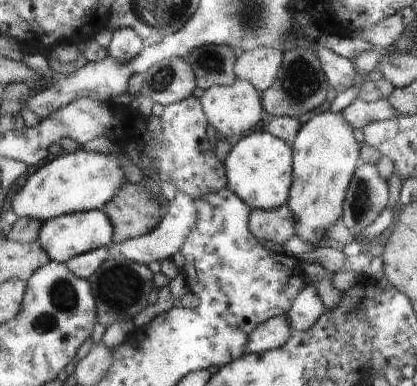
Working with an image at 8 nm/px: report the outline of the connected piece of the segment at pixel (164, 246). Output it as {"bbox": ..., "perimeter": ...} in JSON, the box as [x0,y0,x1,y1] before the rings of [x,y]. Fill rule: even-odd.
{"bbox":[109,190,201,264],"perimeter":[[[178,190],[174,200],[170,203],[167,216],[163,219],[163,222],[160,222],[156,229],[153,229],[149,234],[145,234],[145,236],[119,244],[113,242],[109,246],[111,257],[129,258],[131,262],[145,262],[145,264],[151,264],[151,262],[155,261],[164,263],[171,260],[177,252],[184,249],[189,236],[199,226],[199,216],[201,214],[199,214],[199,204],[197,204],[197,201],[191,198],[187,192]]]}

